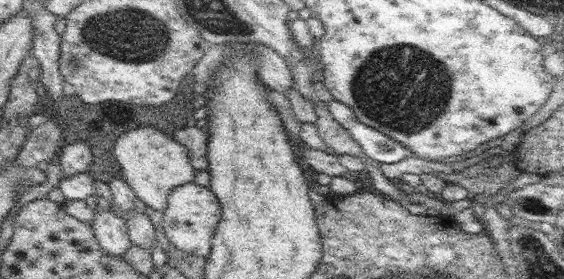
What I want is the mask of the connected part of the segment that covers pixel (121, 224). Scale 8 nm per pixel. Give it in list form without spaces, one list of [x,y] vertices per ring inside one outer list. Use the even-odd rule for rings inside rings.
[[[111,207],[101,209],[94,215],[92,228],[101,249],[112,256],[123,256],[132,244],[126,220],[117,215]]]

